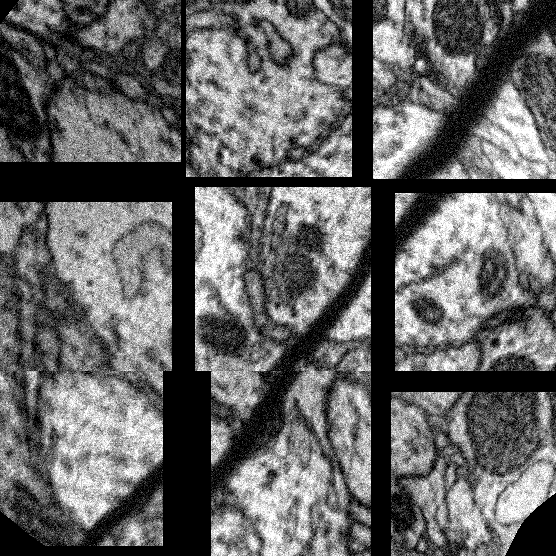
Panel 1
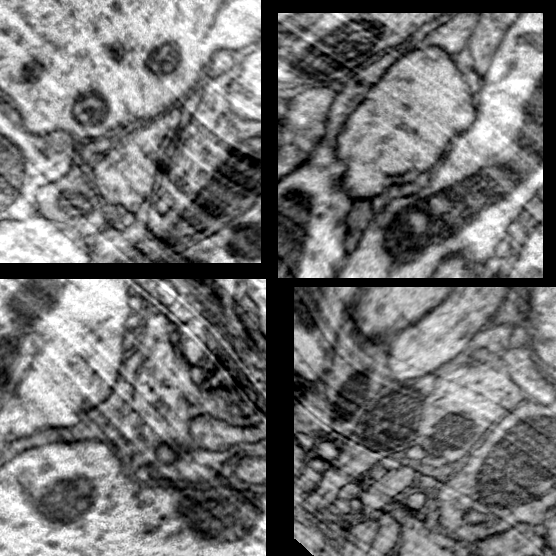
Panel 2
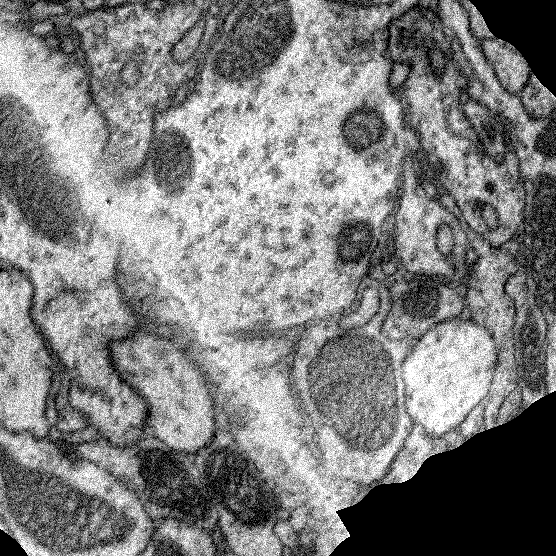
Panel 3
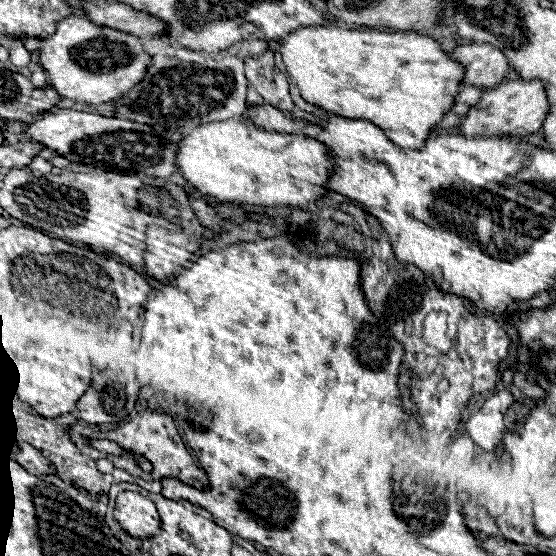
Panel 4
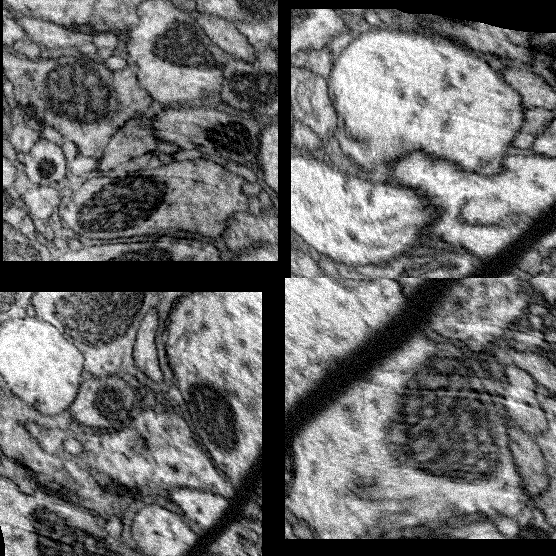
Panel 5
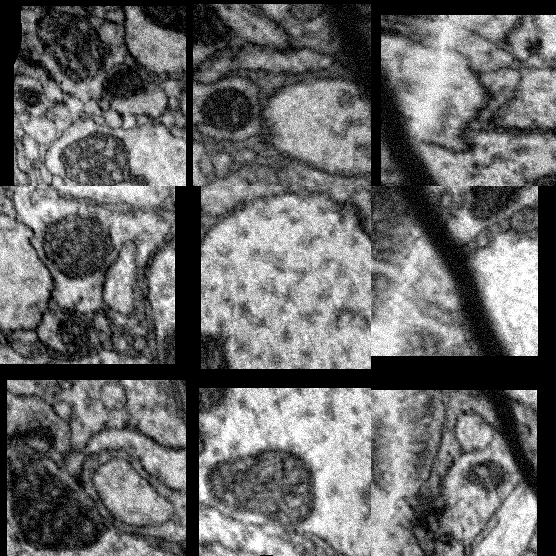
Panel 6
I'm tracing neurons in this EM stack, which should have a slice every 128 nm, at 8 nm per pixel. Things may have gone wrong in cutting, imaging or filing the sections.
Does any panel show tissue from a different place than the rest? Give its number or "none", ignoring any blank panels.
none

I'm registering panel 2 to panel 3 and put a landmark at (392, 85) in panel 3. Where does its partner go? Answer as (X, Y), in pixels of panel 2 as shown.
(220, 69)

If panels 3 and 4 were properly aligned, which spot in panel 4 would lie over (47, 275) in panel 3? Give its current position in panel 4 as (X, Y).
(387, 159)

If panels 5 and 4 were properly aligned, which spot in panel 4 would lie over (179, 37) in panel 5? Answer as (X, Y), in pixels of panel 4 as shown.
(106, 42)

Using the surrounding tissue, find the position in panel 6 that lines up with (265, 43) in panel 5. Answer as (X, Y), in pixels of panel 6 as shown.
(266, 8)

